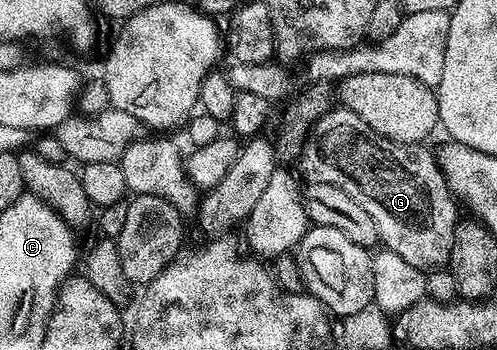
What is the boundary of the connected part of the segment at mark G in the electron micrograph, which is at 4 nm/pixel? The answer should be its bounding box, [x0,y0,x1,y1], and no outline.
[297,106,461,270]

